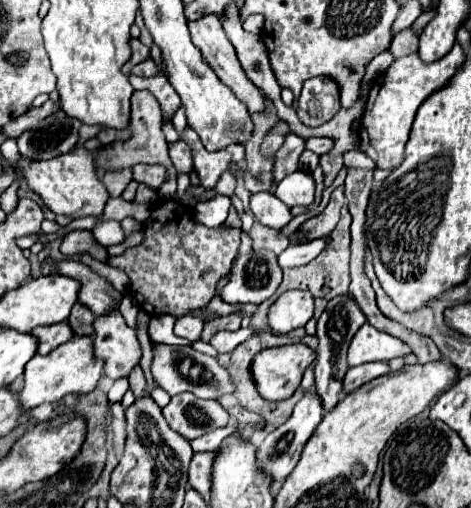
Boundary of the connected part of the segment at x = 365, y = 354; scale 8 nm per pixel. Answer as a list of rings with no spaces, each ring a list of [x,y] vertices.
[[[364,323],[348,347],[348,365],[352,367],[370,361],[390,361],[406,353],[410,353],[406,343],[370,327],[370,323]]]

